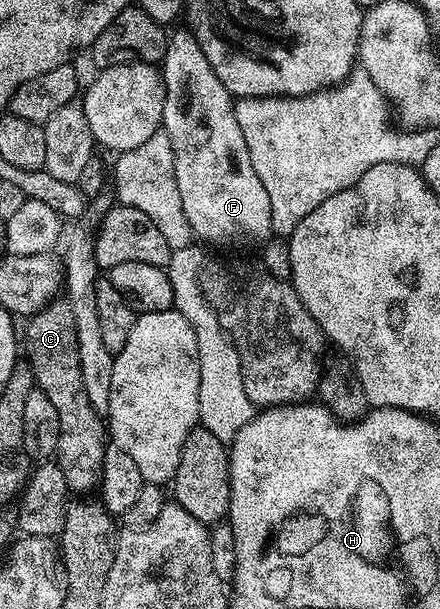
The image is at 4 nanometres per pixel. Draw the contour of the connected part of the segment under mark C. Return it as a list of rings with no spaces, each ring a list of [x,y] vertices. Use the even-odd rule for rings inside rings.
[[[54,299],[45,305],[38,313],[33,314],[24,322],[23,329],[23,353],[27,358],[29,370],[33,373],[36,388],[51,399],[55,412],[59,414],[59,442],[56,444],[55,463],[63,471],[72,490],[87,489],[91,485],[96,486],[100,480],[102,459],[107,444],[107,427],[102,416],[95,411],[87,394],[83,389],[82,372],[79,369],[79,351],[77,350],[76,329],[71,307],[65,299]]]

